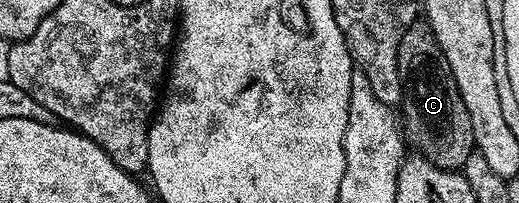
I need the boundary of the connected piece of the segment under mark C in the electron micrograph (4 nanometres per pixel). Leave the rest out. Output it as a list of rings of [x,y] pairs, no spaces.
[[[416,19],[409,30],[401,34],[397,62],[404,91],[401,128],[406,143],[410,147],[412,144],[415,147],[412,149],[433,162],[433,166],[450,172],[462,170],[475,152],[473,122],[469,122],[469,110],[465,110],[465,102],[461,102],[453,70],[449,70],[449,62],[445,62],[445,54],[426,19]]]

